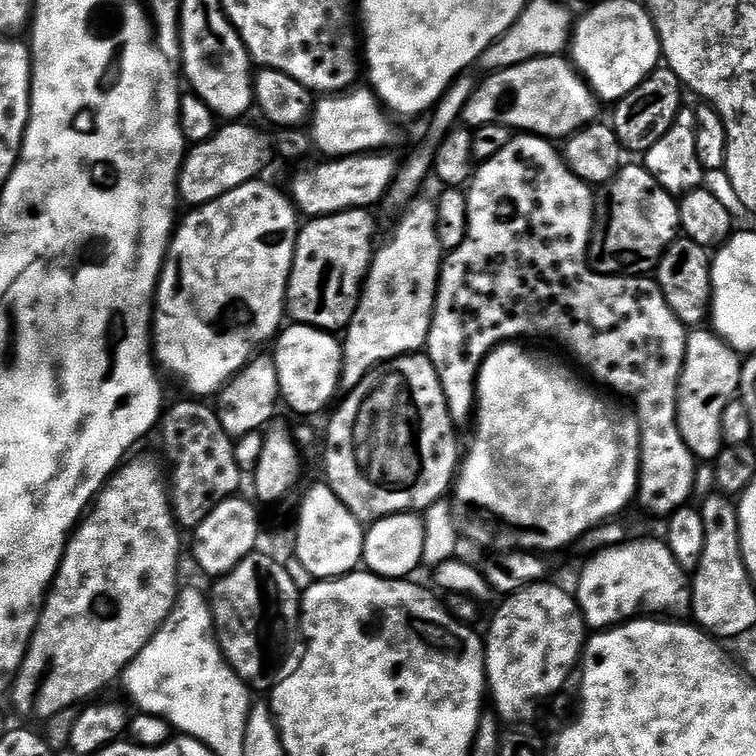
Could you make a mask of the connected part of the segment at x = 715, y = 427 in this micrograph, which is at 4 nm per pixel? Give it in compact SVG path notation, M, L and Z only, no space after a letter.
M692 330L688 334L680 389L676 392L676 424L680 427L686 446L697 461L712 462L726 447L724 415L728 412L728 403L737 399L740 390L742 360L715 331L704 331Z

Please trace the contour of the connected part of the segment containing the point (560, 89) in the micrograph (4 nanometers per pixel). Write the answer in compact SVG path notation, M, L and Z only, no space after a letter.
M563 55L540 56L493 71L490 75L493 76L486 77L481 84L479 81L464 107L462 120L469 129L501 124L520 134L543 136L545 140L560 142L560 139L571 138L597 123L596 115L601 107L597 95Z

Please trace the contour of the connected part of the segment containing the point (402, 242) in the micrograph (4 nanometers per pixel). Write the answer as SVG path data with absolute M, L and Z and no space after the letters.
M424 199L412 201L392 241L375 253L354 318L350 318L342 333L341 393L353 392L358 382L380 364L419 353L427 345L436 313L440 266L446 253L436 229L436 205L431 199Z

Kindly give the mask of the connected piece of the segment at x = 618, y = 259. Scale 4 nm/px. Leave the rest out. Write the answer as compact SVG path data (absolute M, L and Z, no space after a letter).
M625 163L619 175L612 181L608 192L608 221L604 224L604 233L599 233L590 245L590 264L600 275L609 278L632 278L644 276L647 272L655 273L667 250L681 235L680 206L677 197L649 174L643 163Z

